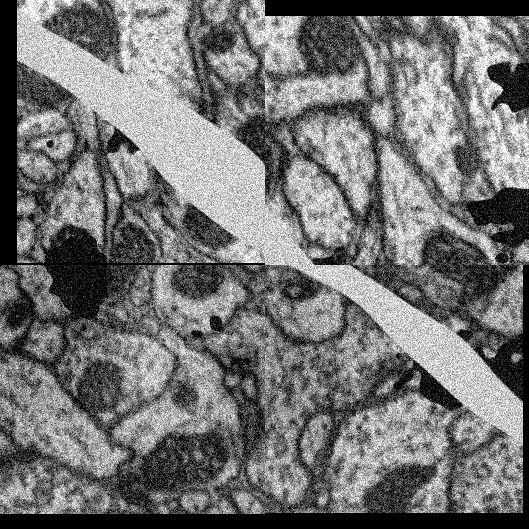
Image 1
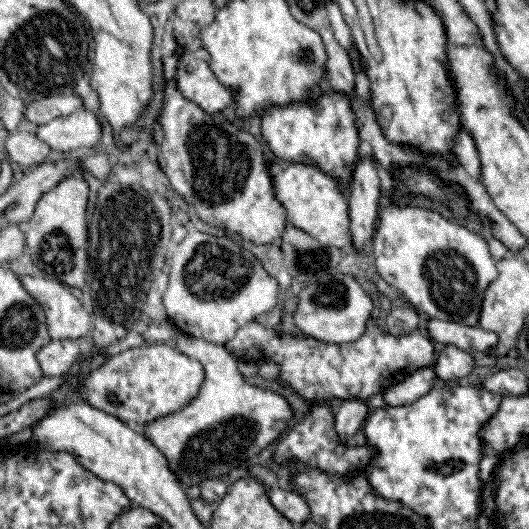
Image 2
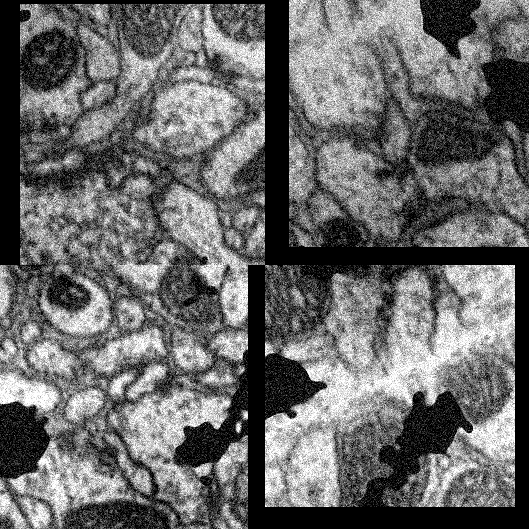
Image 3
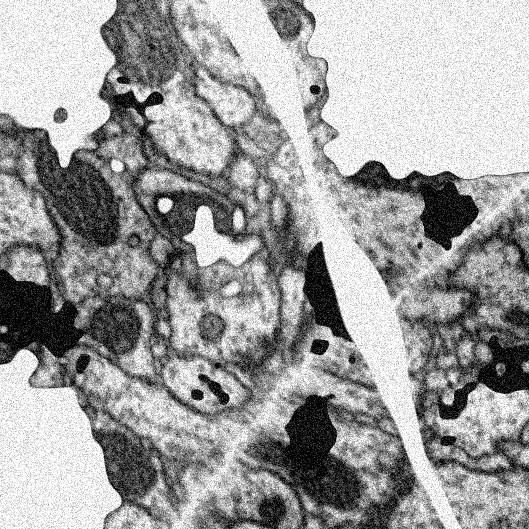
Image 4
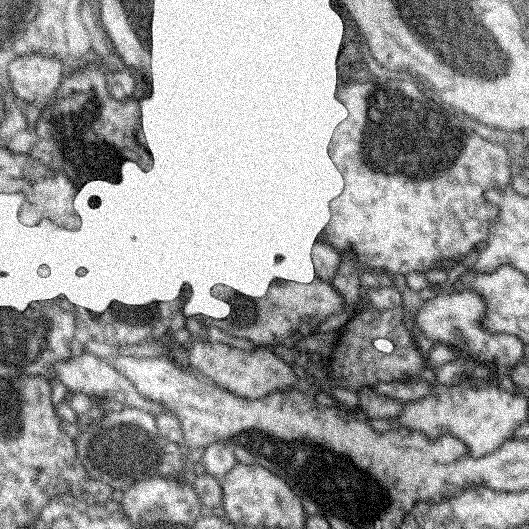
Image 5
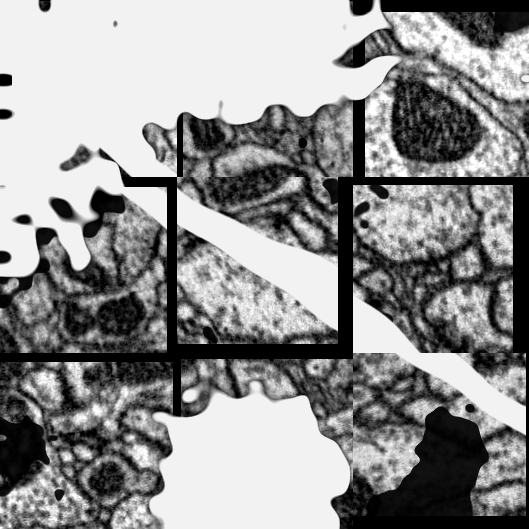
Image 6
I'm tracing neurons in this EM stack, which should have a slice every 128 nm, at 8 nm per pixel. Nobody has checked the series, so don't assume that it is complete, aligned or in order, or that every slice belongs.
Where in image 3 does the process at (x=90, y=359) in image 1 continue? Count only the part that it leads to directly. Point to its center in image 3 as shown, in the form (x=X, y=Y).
(x=187, y=119)

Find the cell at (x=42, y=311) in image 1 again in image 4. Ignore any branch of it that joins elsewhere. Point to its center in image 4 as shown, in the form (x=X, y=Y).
(x=342, y=466)

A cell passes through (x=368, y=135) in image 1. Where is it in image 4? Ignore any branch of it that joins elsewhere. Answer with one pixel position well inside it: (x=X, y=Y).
(x=209, y=31)

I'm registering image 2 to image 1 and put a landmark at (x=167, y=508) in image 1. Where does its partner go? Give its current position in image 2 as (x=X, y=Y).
(x=183, y=503)

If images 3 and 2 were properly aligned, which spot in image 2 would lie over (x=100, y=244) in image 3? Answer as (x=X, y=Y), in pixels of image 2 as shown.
(x=70, y=509)

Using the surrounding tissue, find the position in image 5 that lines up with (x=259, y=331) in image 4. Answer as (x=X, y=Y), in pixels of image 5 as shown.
(x=295, y=310)

